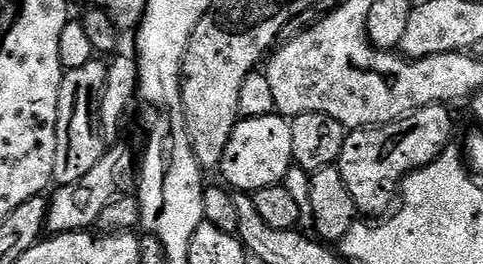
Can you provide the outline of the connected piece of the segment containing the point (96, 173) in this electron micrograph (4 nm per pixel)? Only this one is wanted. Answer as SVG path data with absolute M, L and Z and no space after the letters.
M113 143L106 148L105 154L83 175L83 179L75 179L75 183L57 185L49 197L49 214L45 220L48 232L56 235L58 233L80 233L94 228L99 219L99 214L111 199L128 194L134 188L135 178L139 169L135 164L135 153L129 145L117 145Z

